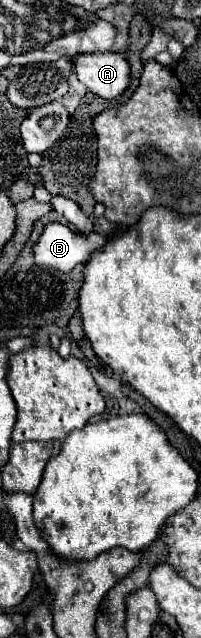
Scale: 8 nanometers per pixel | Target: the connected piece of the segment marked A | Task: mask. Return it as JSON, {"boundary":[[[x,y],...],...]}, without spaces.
{"boundary":[[[79,54],[73,58],[73,72],[93,94],[115,98],[129,86],[129,64],[123,54]]]}

